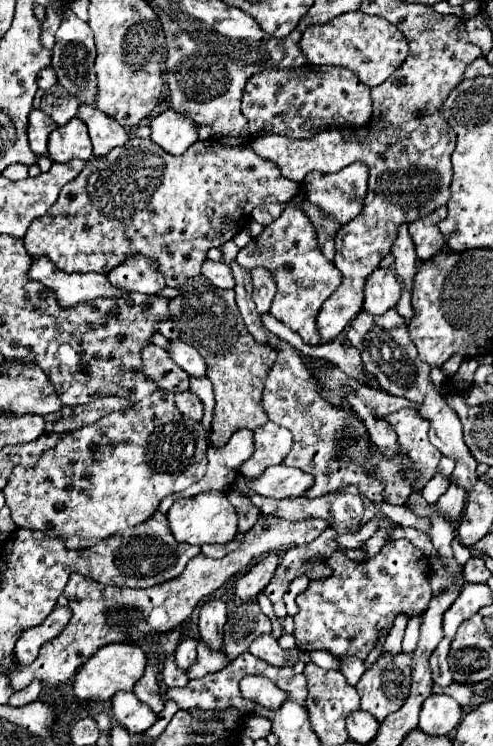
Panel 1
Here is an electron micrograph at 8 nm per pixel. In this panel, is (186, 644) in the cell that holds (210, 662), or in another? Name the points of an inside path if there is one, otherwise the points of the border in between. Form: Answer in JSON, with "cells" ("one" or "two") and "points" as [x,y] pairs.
{"cells":"two","points":[[185,672],[187,672],[189,668],[197,660],[198,640]]}

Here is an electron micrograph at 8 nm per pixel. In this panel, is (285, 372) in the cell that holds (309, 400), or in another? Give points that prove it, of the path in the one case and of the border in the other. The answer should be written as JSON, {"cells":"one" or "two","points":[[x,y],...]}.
{"cells":"one","points":[[297,386]]}

